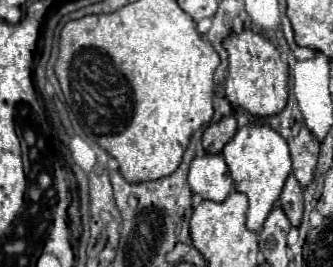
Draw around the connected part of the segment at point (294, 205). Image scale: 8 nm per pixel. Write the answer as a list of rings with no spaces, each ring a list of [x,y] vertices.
[[[290,174],[284,184],[284,190],[280,196],[280,208],[284,210],[290,224],[298,228],[302,222],[302,214],[304,214],[304,200],[302,200],[302,188],[298,180],[294,178],[294,174]]]

